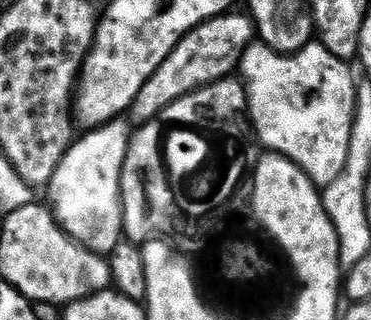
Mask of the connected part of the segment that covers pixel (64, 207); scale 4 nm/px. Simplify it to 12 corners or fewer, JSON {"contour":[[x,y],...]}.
{"contour":[[130,122],[78,136],[47,186],[58,225],[102,255],[123,239]]}

